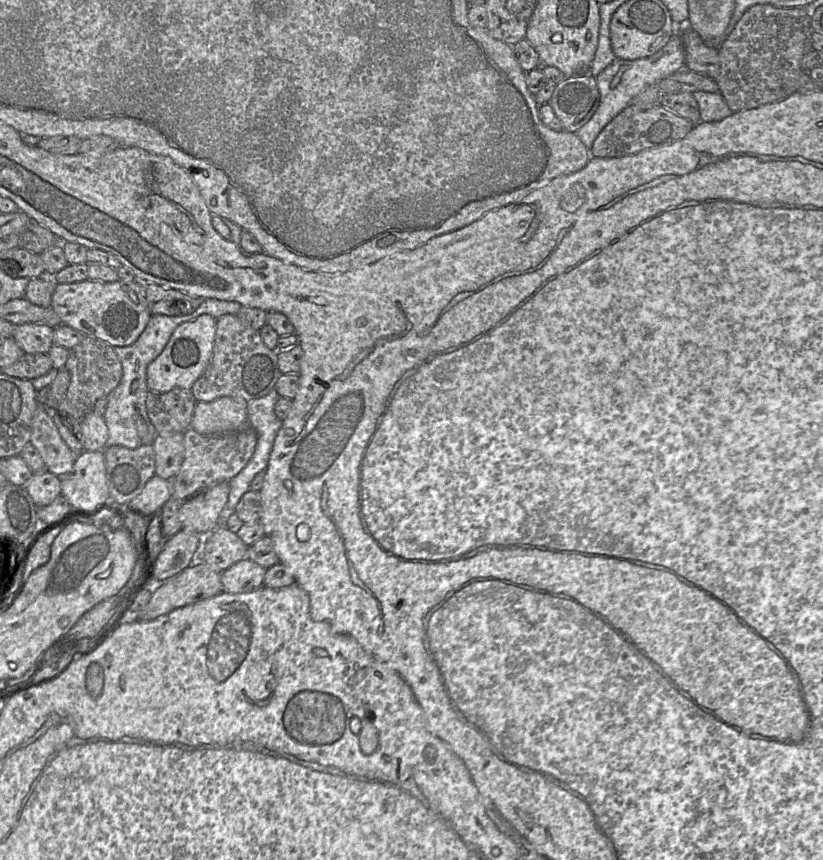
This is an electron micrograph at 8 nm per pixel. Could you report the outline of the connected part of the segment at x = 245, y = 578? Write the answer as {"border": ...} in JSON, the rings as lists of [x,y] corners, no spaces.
{"border":[[[248,558],[242,559],[221,573],[222,591],[230,594],[254,591],[263,586],[266,570]]]}

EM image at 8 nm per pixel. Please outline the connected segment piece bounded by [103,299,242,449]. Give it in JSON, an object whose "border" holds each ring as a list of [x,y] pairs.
{"border":[[[204,299],[195,311],[187,315],[167,316],[163,314],[153,314],[150,316],[145,329],[133,344],[123,347],[113,347],[114,352],[122,364],[123,374],[118,386],[107,396],[107,407],[103,415],[108,428],[106,447],[121,445],[135,449],[142,445],[142,441],[135,427],[135,415],[140,415],[143,418],[148,429],[148,434],[151,437],[158,434],[146,409],[146,397],[148,393],[146,372],[148,365],[163,351],[174,329],[184,322],[196,319],[202,314],[208,314],[215,319],[223,314],[237,314],[241,306],[240,303],[234,301]]]}

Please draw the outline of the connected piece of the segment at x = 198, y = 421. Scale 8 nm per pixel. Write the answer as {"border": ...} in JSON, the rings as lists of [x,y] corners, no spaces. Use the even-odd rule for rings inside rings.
{"border":[[[227,396],[197,402],[191,421],[191,428],[204,435],[236,432],[247,425],[247,401]]]}

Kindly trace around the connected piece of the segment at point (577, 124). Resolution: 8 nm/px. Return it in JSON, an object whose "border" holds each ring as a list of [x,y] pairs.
{"border":[[[582,74],[564,79],[556,85],[548,104],[561,121],[564,131],[578,131],[599,108],[596,78]]]}

